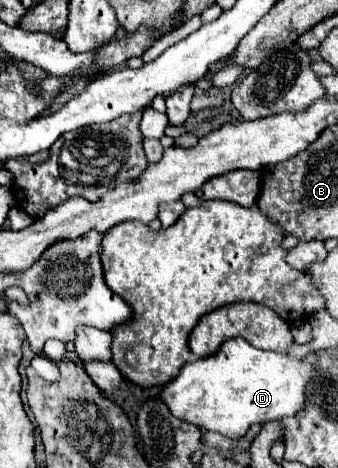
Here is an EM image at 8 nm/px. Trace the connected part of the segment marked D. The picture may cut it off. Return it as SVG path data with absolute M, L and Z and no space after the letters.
M233 338L213 356L187 362L179 376L161 388L159 396L179 420L237 440L245 436L251 424L297 414L303 408L305 386L313 370L313 364L303 360L289 360L287 354L259 350L243 338Z

